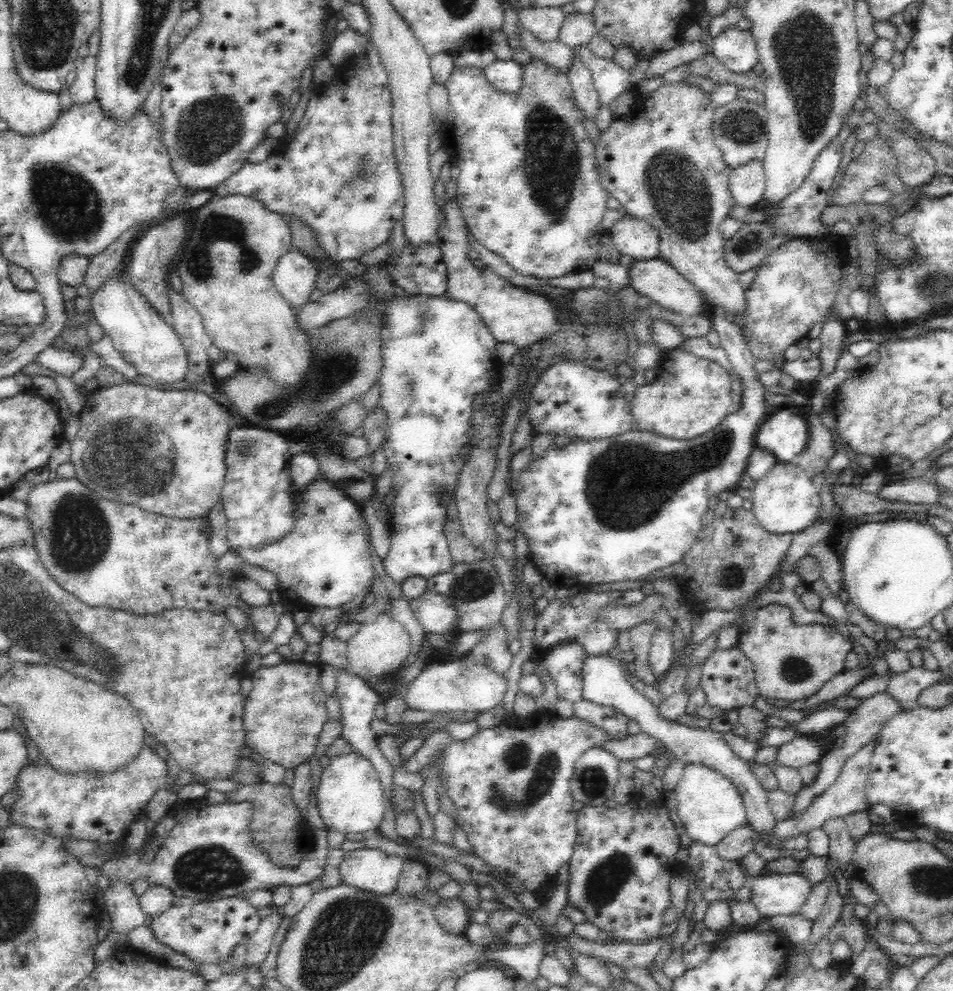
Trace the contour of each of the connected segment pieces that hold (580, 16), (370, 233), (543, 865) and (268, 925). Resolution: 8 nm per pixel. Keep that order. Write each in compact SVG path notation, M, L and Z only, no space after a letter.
M574 12L565 16L562 21L558 41L574 49L587 45L596 33L598 32L591 13Z
M366 33L363 37L365 51L337 66L336 76L329 83L313 87L295 134L276 146L275 154L259 163L247 161L212 190L220 197L249 196L268 210L281 214L287 223L292 218L301 220L312 229L317 244L336 263L360 258L388 242L394 224L402 219L404 208L404 187L393 145L393 102L389 78L371 35Z
M538 711L526 719L512 718L502 725L480 729L464 741L453 739L443 750L443 755L441 756L441 760L443 760L441 762L441 764L443 764L441 766L441 776L443 776L443 780L445 780L444 791L452 799L454 808L456 808L456 820L460 823L460 827L462 827L466 837L468 837L468 843L470 843L470 847L472 847L472 852L469 852L469 854L484 860L484 863L486 863L494 873L514 874L514 876L510 876L510 879L516 879L516 881L522 885L524 891L543 896L545 890L553 888L556 884L558 870L562 868L563 864L569 863L577 844L577 812L574 812L574 806L572 804L574 804L575 800L569 787L569 778L573 773L576 759L580 756L580 753L584 752L587 748L601 747L603 742L612 739L611 736L608 736L603 730L596 728L587 720L582 720L574 716L565 719L544 711Z
M273 909L266 918L261 919L256 932L246 939L247 948L245 965L259 967L262 964L272 948L274 934L276 934L284 916L281 916L277 910Z

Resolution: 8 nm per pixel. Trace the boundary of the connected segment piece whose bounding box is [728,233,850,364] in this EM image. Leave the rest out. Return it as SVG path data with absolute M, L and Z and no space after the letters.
M833 236L817 239L794 238L781 244L755 269L752 284L744 290L744 316L728 315L738 325L756 361L772 364L782 360L785 351L806 338L814 325L836 300L842 280L842 266L848 263L848 238Z

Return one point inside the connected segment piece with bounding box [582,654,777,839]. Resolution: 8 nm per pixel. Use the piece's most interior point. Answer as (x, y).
(604, 683)

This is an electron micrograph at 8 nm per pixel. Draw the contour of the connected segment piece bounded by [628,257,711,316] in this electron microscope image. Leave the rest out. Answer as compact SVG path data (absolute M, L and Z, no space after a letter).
M660 257L650 260L635 260L628 267L630 286L640 294L647 296L649 300L656 302L668 310L686 316L706 316L710 312L710 303L700 295L700 291L680 275L672 265Z

